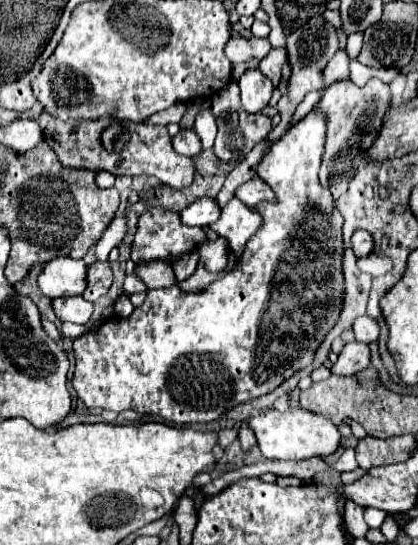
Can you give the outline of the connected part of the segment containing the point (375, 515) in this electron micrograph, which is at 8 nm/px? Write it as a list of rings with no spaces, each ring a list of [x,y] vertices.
[[[366,508],[364,518],[366,518],[366,524],[370,528],[380,528],[382,522],[384,522],[384,518],[386,518],[386,512],[384,510],[378,510],[378,508]]]

